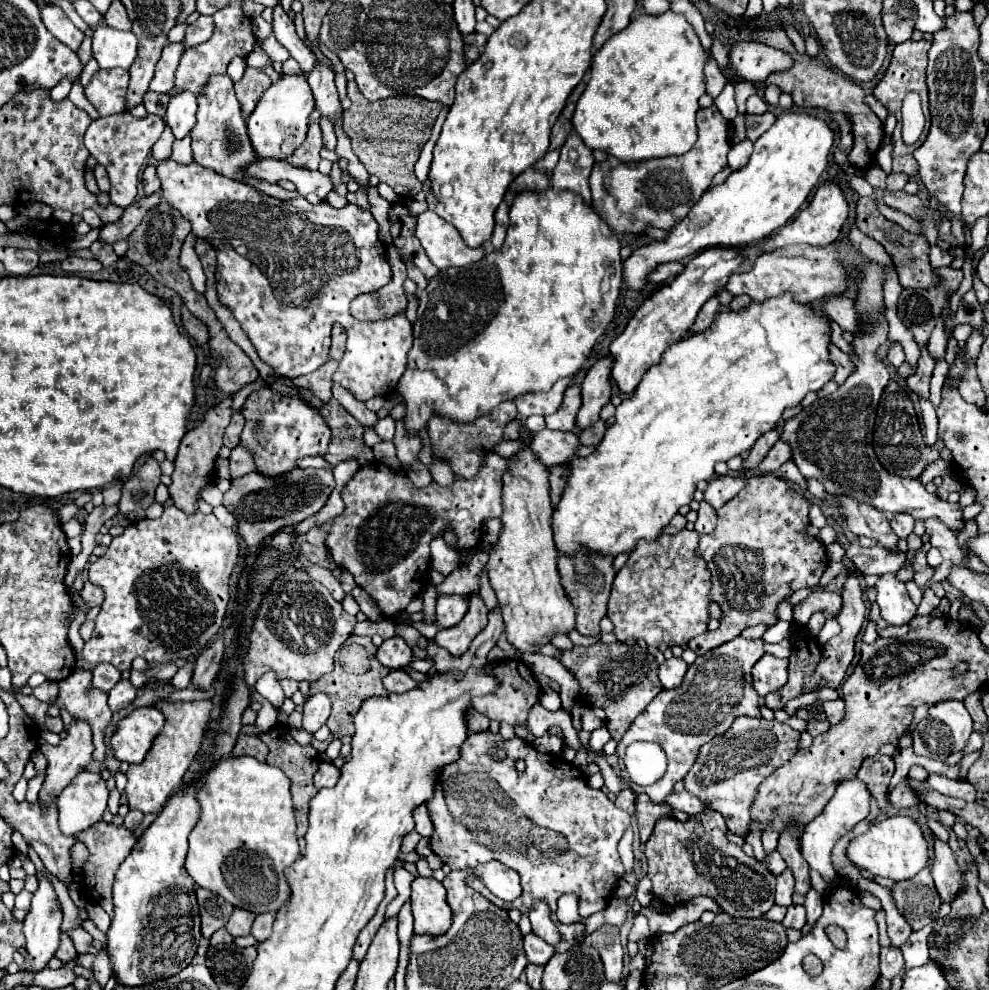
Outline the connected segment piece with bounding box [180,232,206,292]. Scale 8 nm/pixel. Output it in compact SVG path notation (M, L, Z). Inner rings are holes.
M190 232L182 244L182 250L180 250L180 266L188 272L190 280L192 280L192 286L198 290L198 292L204 292L204 286L206 286L206 276L204 276L204 270L202 270L202 264L200 264L200 258L198 254L194 252L194 244L196 244L196 236Z

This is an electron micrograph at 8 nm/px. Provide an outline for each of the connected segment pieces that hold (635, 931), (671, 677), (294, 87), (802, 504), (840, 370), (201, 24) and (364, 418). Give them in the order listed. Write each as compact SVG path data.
M638 914L634 918L634 926L632 926L632 932L630 932L630 938L628 940L646 940L650 936L650 926L648 926L648 920L646 916Z
M670 658L660 666L660 682L664 690L678 688L684 680L684 674L688 670L688 664L682 658Z
M282 74L260 98L256 110L248 118L248 136L258 158L286 160L304 142L308 130L308 116L314 110L312 92L308 88L306 76Z
M772 474L748 478L748 488L718 510L716 528L710 534L700 536L700 546L696 552L700 552L712 572L712 600L722 606L720 624L724 624L724 632L728 632L728 628L740 628L742 632L744 628L760 622L768 626L774 624L778 620L776 606L780 600L788 598L794 590L812 588L820 582L828 558L822 542L806 534L806 526L810 524L808 512L810 500L800 490Z
M830 342L830 362L832 362L834 368L836 368L836 374L834 374L836 384L842 384L842 382L848 378L848 374L852 372L852 362L850 362L848 354L844 354L844 352L842 352L840 348L836 348L836 344L832 344L832 342Z
M200 16L200 18L198 18L194 24L190 24L190 28L186 30L186 38L184 38L186 48L196 46L196 44L208 40L208 38L212 36L212 32L214 32L214 20L212 20L212 16Z
M332 384L332 396L362 424L362 426L374 426L376 424L376 414L372 412L372 410L368 410L366 408L366 404L364 402L360 402L350 390L346 390L346 388L342 388L340 384Z

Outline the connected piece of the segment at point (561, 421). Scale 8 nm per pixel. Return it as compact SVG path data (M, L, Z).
M568 386L564 392L564 400L560 404L560 408L546 416L546 428L550 430L574 430L574 420L576 420L576 412L580 408L580 386Z

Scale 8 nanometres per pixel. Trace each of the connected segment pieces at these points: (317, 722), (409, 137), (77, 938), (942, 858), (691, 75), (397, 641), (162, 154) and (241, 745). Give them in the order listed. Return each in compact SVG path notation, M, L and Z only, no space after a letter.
M324 692L308 698L308 702L304 704L304 724L302 724L302 728L308 730L310 734L314 734L320 726L326 724L328 716L330 716L330 708L332 708L332 700Z
M348 82L348 98L352 106L344 112L344 130L352 138L354 154L370 174L376 174L380 182L386 182L400 198L414 198L422 190L422 184L414 176L414 164L422 146L430 140L442 104L418 96L392 96L370 102L360 94L354 82Z
M78 928L78 930L70 930L68 936L72 938L72 942L74 942L76 948L82 948L82 952L78 950L78 956L88 954L88 948L90 948L90 944L92 944L92 936L90 936L86 930L82 930L82 928Z
M936 840L934 844L934 864L932 864L932 878L936 884L936 890L944 902L952 900L954 894L960 890L960 868L956 864L956 858L948 844Z
M666 12L662 16L638 16L622 32L614 34L594 54L590 82L576 104L574 130L592 150L602 150L622 162L640 162L684 154L696 144L698 98L706 92L704 50L684 16Z
M394 636L382 642L382 646L376 652L376 658L386 668L398 670L398 668L406 668L412 662L412 650L400 636Z
M166 128L160 136L160 140L154 144L152 156L156 160L164 160L164 158L170 158L170 152L172 152L172 132L170 132L170 128Z
M240 734L238 740L236 740L236 746L232 750L232 756L244 756L244 754L264 762L266 756L268 756L268 746L258 736L244 736L244 734Z

